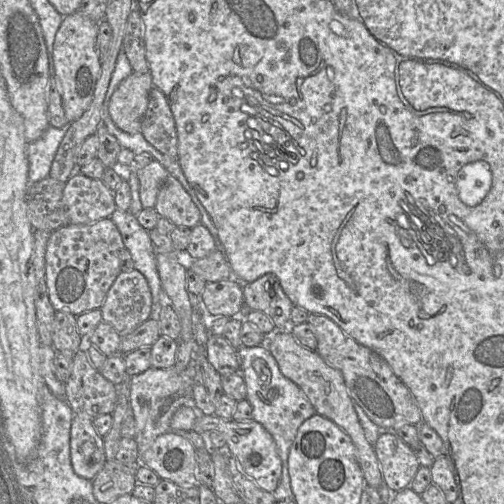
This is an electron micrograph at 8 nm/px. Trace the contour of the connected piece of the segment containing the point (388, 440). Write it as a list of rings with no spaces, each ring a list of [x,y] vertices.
[[[382,430],[373,445],[382,472],[382,482],[394,491],[410,487],[421,466],[412,448],[393,431]]]

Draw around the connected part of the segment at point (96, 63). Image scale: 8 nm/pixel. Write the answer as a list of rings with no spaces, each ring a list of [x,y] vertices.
[[[79,11],[64,16],[56,33],[53,57],[60,80],[63,106],[69,123],[78,120],[93,101],[97,81],[102,71],[102,56],[97,50],[98,23]]]

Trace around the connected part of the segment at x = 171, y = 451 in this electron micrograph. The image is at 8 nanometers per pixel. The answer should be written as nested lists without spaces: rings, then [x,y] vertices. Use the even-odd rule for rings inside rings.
[[[172,429],[154,439],[141,456],[141,463],[150,467],[161,479],[182,487],[201,484],[196,449],[188,439]]]

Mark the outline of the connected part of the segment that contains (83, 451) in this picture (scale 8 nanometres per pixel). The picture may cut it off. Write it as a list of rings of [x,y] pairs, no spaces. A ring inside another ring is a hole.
[[[87,414],[73,416],[70,431],[70,456],[74,471],[81,477],[93,480],[105,465],[104,437],[100,436]]]

